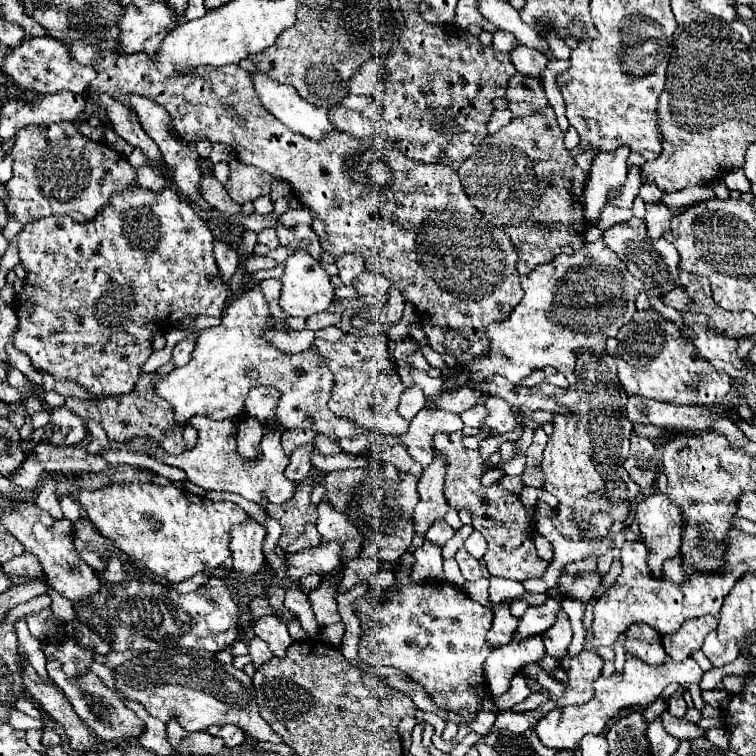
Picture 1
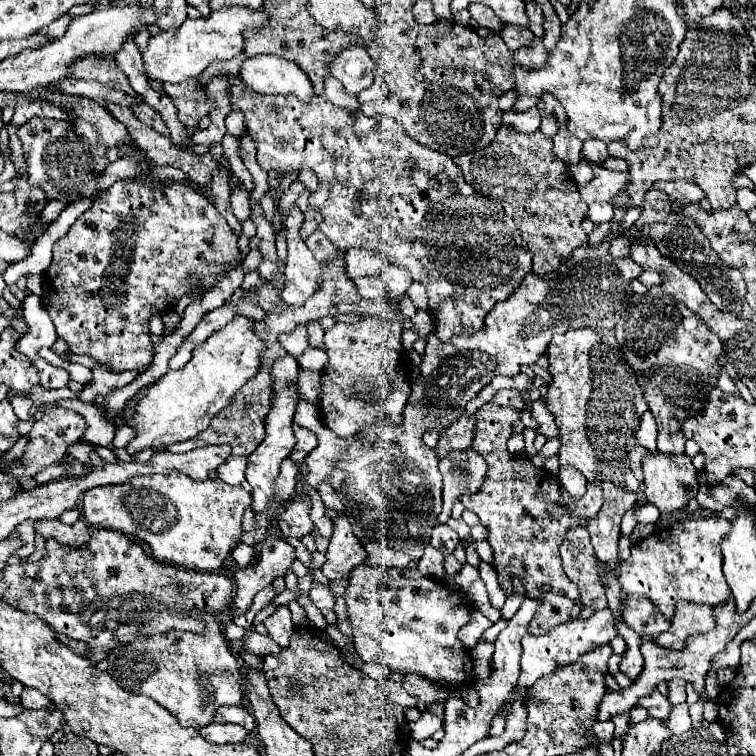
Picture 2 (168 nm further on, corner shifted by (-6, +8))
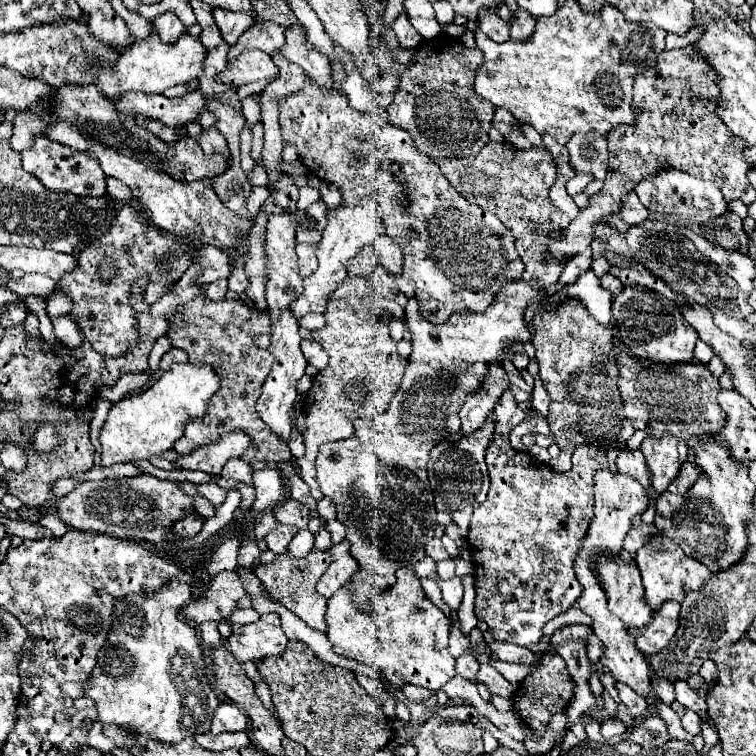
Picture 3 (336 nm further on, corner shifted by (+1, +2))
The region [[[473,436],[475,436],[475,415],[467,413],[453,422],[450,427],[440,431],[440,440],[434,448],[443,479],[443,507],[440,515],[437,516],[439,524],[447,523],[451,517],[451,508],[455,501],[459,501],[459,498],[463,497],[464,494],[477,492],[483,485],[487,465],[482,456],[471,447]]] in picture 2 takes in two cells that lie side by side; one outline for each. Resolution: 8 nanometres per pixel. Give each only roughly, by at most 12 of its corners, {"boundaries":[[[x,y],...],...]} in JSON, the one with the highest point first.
{"boundaries":[[[465,413],[440,431],[437,459],[471,447],[475,415]],[[472,447],[438,463],[446,524],[455,501],[477,492],[487,465]]]}

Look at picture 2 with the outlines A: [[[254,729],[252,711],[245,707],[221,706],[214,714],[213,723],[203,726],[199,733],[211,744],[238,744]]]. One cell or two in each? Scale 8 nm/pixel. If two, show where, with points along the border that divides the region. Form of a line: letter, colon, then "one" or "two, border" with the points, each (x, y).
A: two, border (213, 723), (237, 723), (249, 732)

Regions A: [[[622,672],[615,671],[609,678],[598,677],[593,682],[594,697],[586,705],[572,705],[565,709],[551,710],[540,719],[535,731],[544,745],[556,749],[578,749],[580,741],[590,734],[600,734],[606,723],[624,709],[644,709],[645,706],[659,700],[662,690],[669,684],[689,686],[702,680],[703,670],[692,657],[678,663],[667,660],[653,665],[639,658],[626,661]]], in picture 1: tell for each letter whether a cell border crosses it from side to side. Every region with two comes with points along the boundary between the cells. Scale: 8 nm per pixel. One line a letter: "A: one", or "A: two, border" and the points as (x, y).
A: one

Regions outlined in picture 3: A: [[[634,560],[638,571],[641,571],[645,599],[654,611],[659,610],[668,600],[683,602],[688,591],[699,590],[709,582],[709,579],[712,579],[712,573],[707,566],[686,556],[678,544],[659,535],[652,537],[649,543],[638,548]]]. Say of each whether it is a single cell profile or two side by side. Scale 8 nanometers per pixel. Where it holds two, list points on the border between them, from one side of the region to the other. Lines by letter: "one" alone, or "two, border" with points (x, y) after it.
A: one

